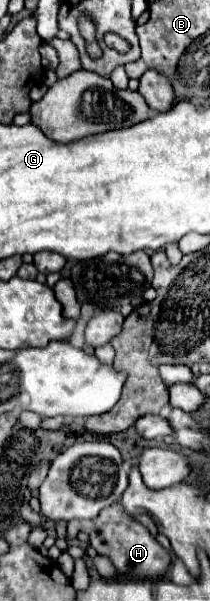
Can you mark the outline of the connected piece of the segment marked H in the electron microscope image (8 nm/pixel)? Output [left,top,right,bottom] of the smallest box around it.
[90,505,170,577]

